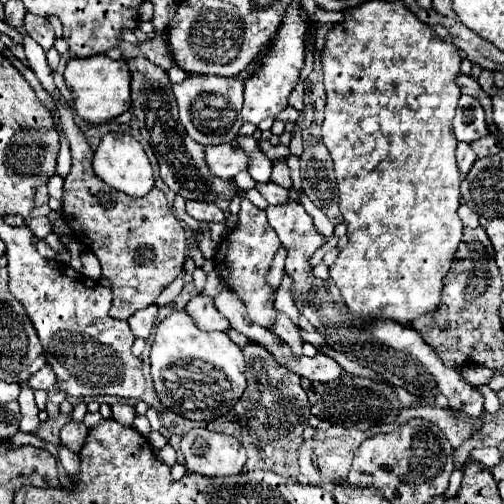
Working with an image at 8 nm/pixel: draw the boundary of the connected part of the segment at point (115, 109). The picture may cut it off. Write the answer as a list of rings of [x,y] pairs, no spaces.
[[[105,54],[89,58],[73,58],[67,62],[63,76],[75,100],[75,110],[85,122],[91,124],[109,122],[131,108],[131,72],[125,60],[111,60]]]

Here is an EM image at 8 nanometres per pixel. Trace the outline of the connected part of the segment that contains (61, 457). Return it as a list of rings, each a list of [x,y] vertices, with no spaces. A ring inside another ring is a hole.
[[[65,444],[57,446],[57,460],[63,464],[63,468],[65,468],[65,472],[67,472],[69,478],[73,478],[77,474],[77,470],[79,470],[79,458]]]

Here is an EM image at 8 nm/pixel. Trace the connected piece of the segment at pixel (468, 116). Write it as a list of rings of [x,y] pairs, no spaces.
[[[465,94],[459,98],[453,130],[455,130],[455,138],[465,144],[471,144],[477,138],[485,138],[489,134],[487,124],[485,124],[485,112],[479,100]]]

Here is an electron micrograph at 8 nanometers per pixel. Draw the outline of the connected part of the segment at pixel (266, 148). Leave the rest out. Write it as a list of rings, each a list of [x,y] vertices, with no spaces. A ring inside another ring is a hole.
[[[259,140],[259,150],[271,160],[271,162],[279,162],[279,160],[287,160],[289,156],[291,156],[291,152],[289,152],[289,148],[287,146],[283,146],[283,144],[277,144],[277,146],[273,146],[271,142],[267,142],[267,140]]]

